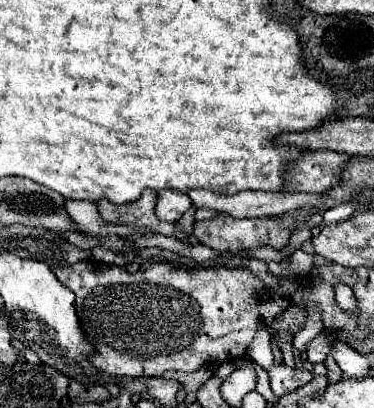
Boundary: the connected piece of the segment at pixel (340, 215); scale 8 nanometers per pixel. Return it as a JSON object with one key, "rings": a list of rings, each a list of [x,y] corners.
{"rings":[[[350,202],[342,203],[327,210],[323,214],[323,221],[327,224],[335,224],[348,219],[356,210],[356,206]]]}

